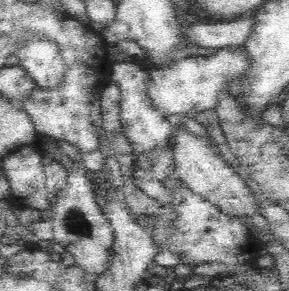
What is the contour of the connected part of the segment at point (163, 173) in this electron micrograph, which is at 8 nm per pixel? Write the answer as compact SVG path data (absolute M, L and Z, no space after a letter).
M176 124L164 146L154 147L151 151L136 157L131 167L131 175L138 179L158 179L162 181L173 175L173 145L176 135L184 128L184 124Z

